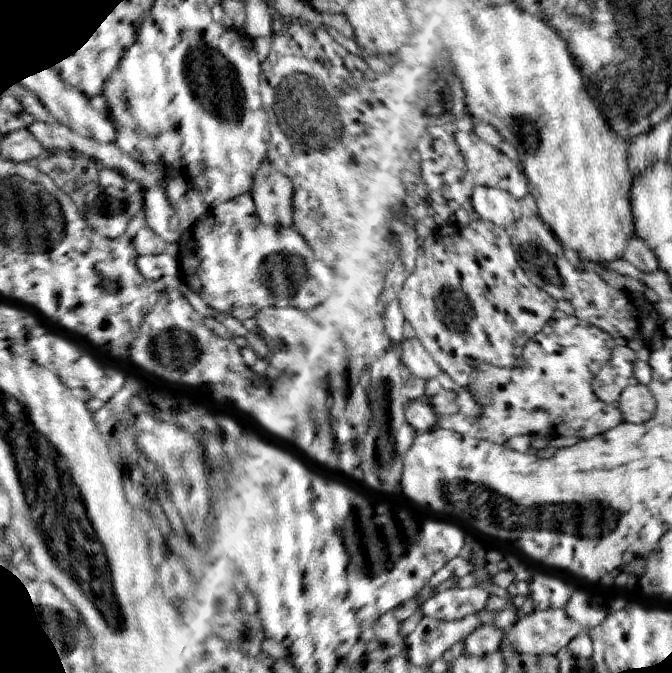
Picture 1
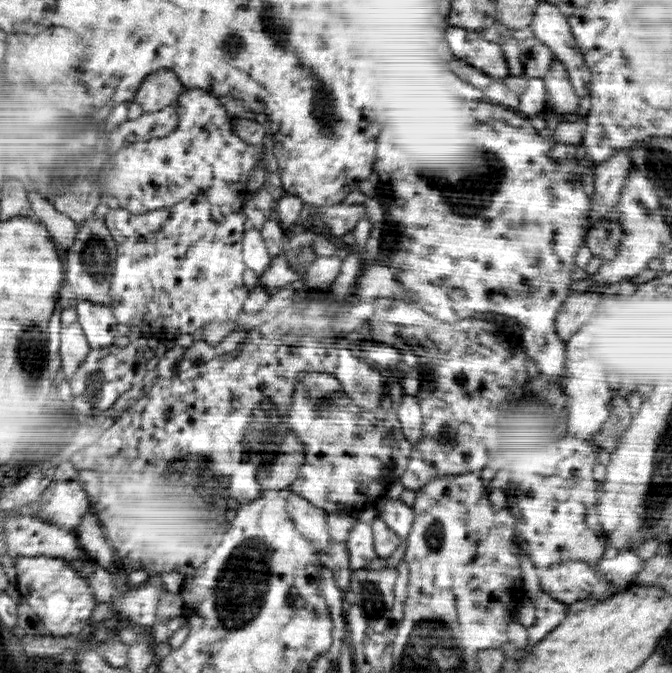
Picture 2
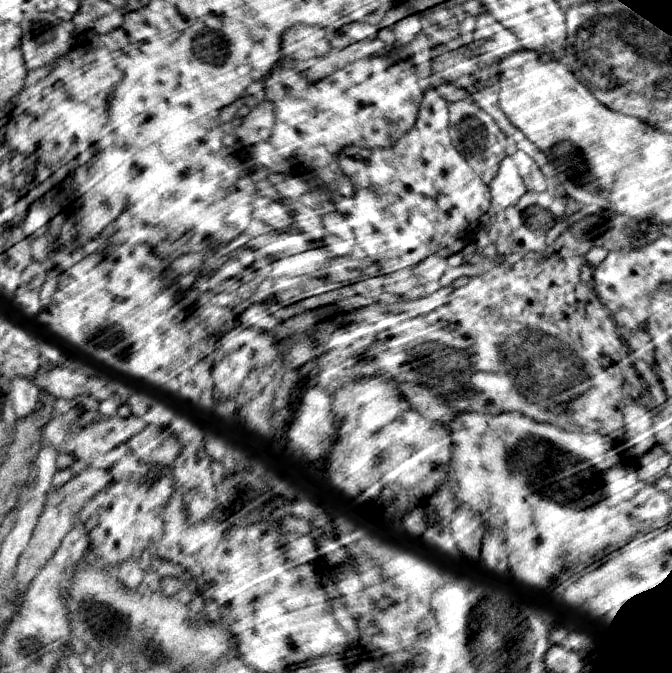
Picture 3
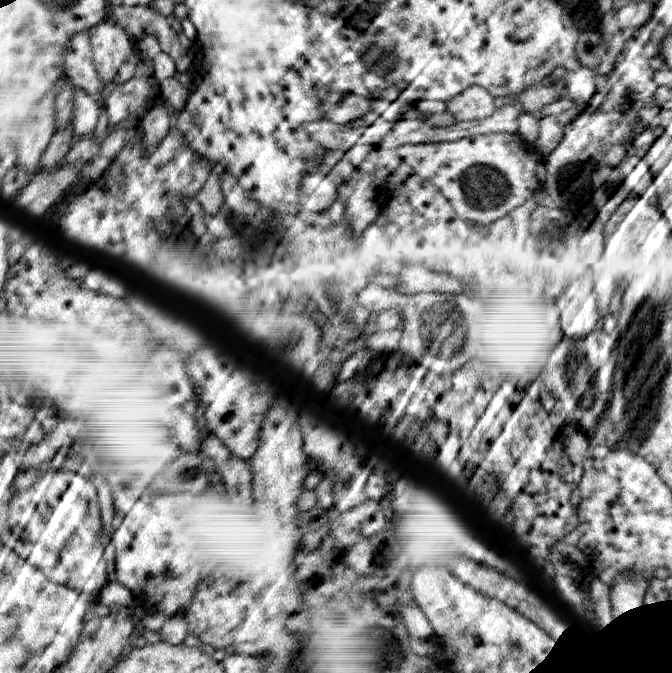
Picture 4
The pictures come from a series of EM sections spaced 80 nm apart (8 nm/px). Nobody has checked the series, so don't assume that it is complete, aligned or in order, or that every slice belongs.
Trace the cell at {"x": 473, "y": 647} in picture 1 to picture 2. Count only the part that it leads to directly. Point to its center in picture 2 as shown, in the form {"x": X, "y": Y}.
{"x": 471, "y": 7}

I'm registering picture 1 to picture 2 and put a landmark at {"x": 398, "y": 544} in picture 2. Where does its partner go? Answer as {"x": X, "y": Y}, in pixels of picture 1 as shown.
{"x": 137, "y": 254}

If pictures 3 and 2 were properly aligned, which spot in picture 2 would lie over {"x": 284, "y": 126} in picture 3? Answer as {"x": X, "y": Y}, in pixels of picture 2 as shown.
{"x": 226, "y": 144}

